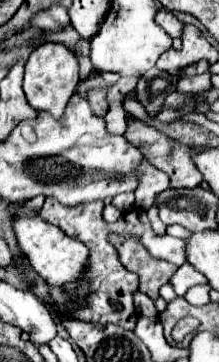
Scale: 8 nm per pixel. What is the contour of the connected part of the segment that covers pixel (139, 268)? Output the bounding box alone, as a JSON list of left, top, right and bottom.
[111,236,177,300]

